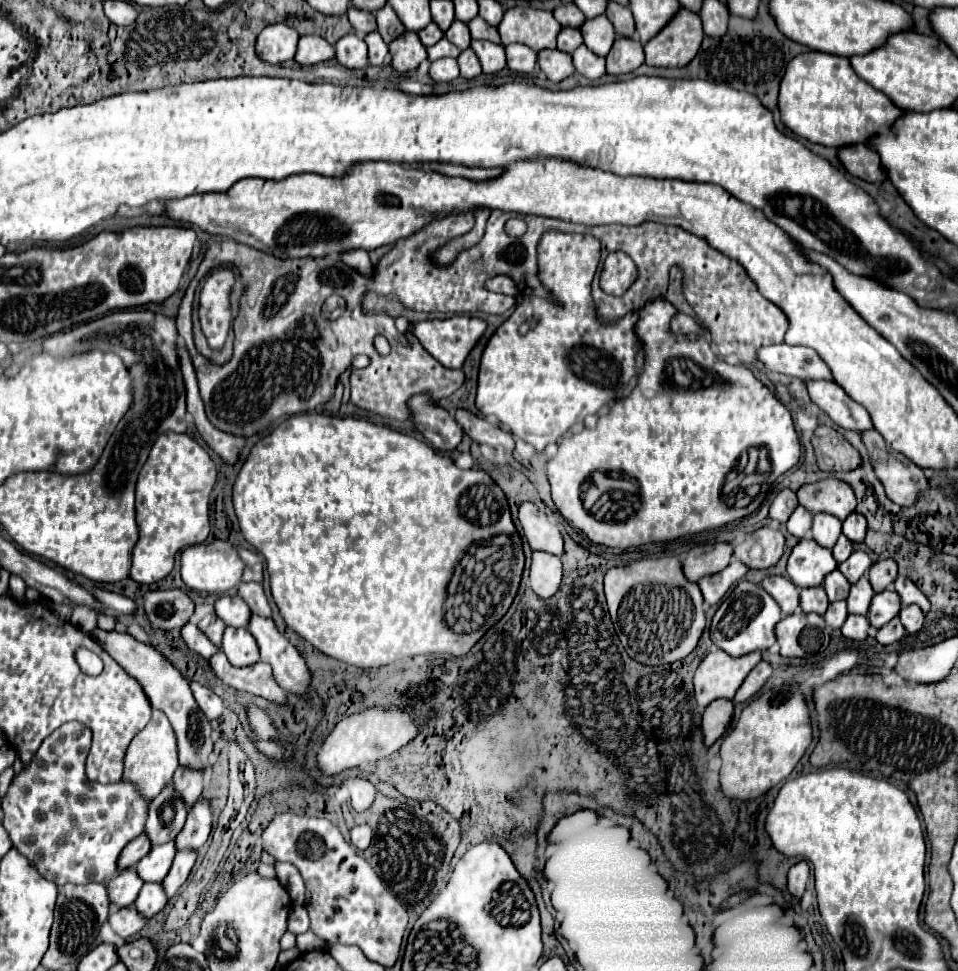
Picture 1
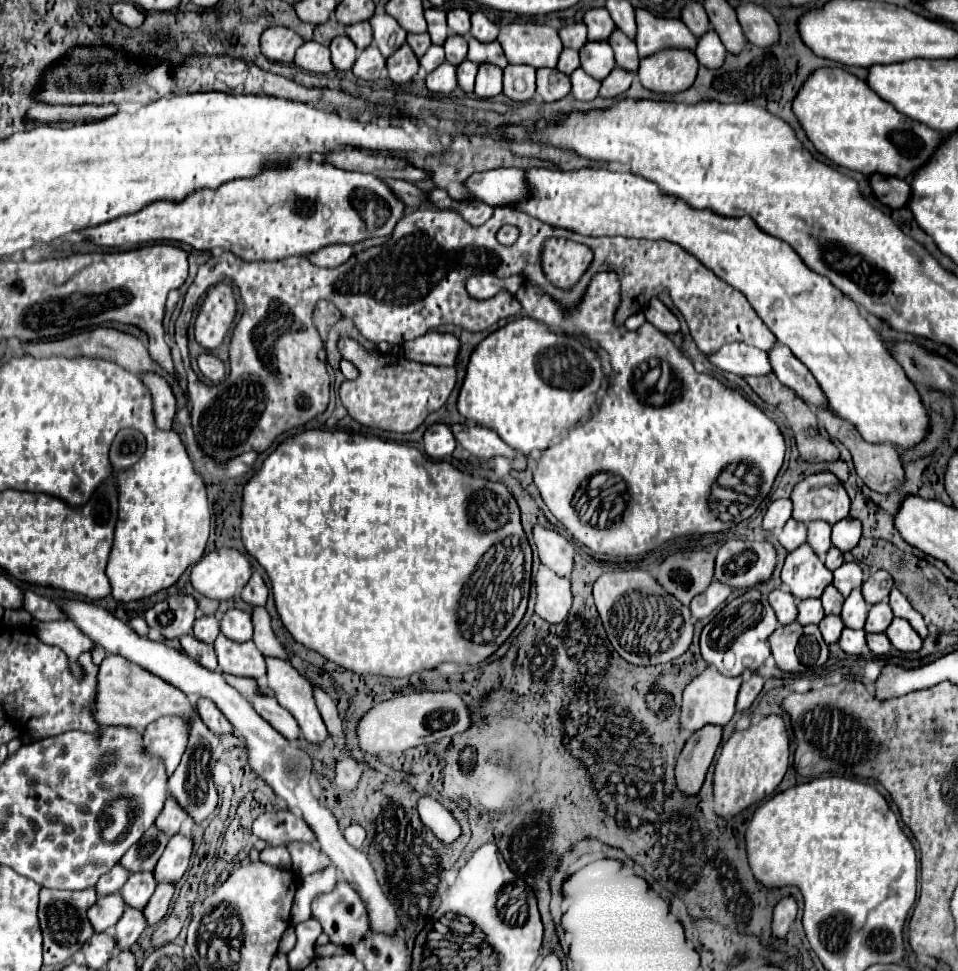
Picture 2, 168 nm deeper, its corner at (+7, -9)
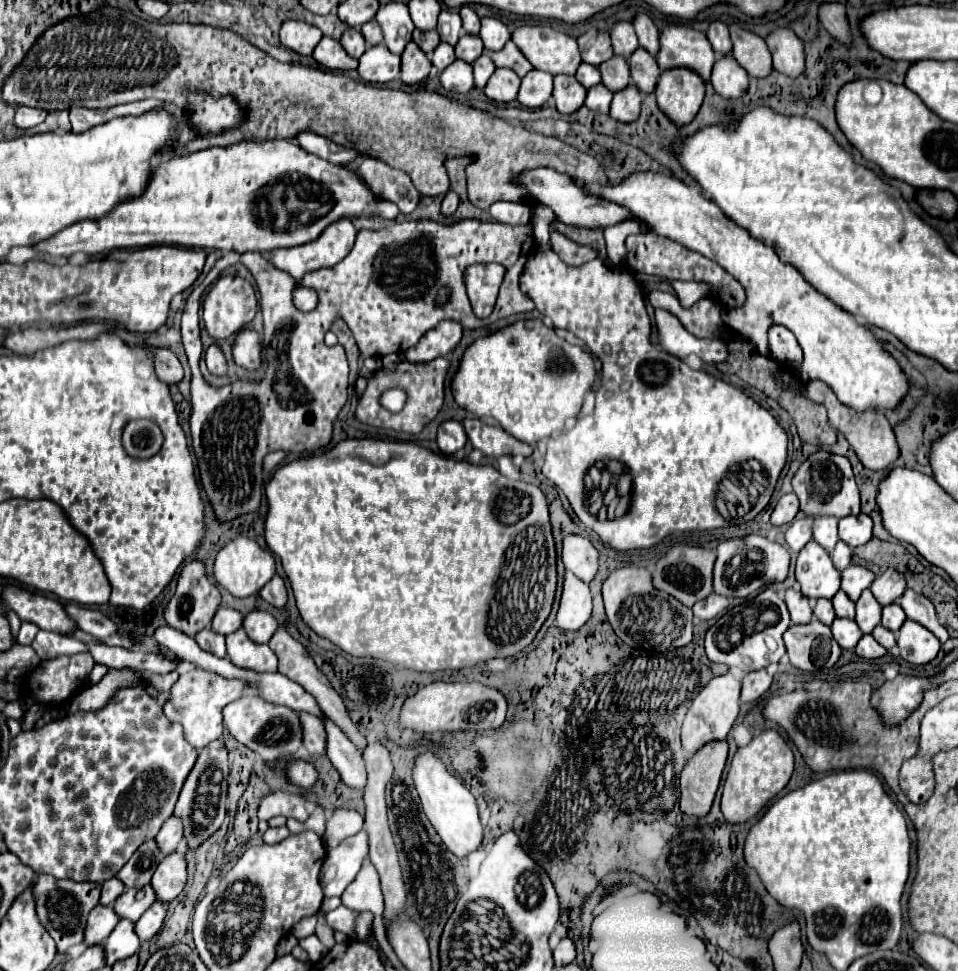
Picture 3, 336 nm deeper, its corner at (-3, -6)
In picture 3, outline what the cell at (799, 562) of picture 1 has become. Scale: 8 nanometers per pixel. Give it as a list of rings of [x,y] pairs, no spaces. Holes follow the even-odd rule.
[[[814,540],[798,554],[796,580],[808,598],[832,598],[840,590],[840,572],[834,568],[828,552]]]

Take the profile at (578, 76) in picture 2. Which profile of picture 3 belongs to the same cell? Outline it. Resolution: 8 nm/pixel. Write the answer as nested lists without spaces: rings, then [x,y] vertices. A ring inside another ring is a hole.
[[[604,84],[588,90],[588,96],[586,96],[586,108],[588,110],[592,110],[596,114],[608,114],[610,102],[612,102],[612,92]]]

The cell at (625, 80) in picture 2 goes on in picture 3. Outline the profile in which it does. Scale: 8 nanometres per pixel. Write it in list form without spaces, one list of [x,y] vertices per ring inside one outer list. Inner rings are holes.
[[[632,84],[628,86],[628,90],[622,90],[622,94],[614,94],[610,116],[622,124],[636,122],[640,116],[640,102],[642,102],[642,94]]]

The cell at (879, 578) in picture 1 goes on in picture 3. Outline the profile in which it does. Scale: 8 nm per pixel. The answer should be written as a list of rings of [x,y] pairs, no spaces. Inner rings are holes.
[[[888,568],[884,574],[876,576],[870,590],[882,606],[888,606],[888,604],[894,604],[904,594],[906,580],[900,572],[896,572],[894,568]]]

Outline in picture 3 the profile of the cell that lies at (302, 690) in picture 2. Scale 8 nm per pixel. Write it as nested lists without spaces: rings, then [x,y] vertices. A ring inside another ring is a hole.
[[[324,722],[326,734],[328,734],[328,746],[326,756],[338,770],[342,782],[350,788],[356,788],[364,792],[366,788],[366,764],[362,758],[362,752],[358,754],[358,748],[348,740],[348,736],[332,722]]]

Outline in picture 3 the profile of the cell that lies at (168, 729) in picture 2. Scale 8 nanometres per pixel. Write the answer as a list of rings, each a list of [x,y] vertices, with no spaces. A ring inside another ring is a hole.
[[[182,668],[178,682],[170,688],[170,696],[164,704],[164,714],[168,714],[170,722],[180,722],[184,726],[184,736],[188,738],[188,742],[192,742],[192,746],[204,748],[206,744],[222,736],[222,710],[230,702],[242,698],[246,688],[248,684],[238,678],[224,678],[200,668]]]

